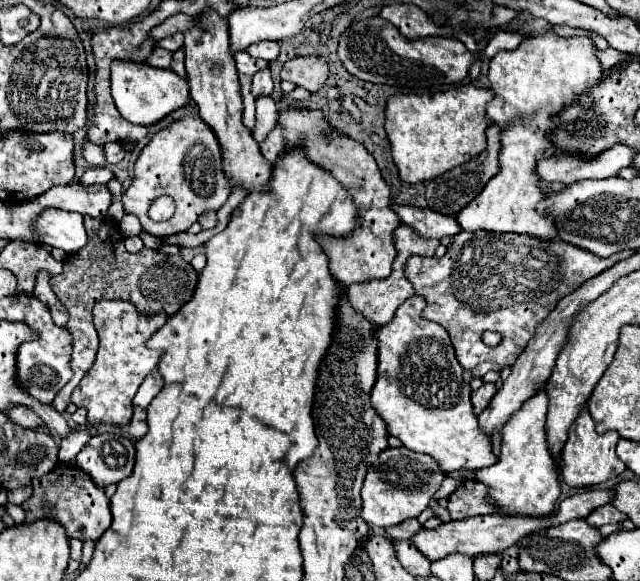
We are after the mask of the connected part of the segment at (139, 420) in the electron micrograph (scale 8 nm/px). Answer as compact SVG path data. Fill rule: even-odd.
M134 408L132 422L128 426L124 426L122 430L128 432L128 434L132 434L136 440L142 438L146 434L146 430L148 430L148 426L146 426L146 410L144 408Z

